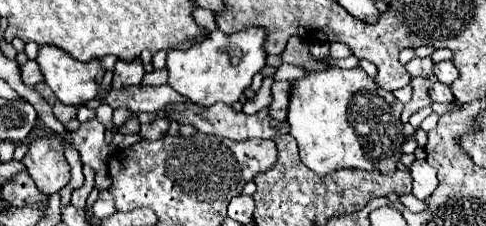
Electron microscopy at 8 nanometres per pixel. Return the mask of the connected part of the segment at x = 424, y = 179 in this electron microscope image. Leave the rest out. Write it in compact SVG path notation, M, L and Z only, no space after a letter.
M414 161L410 165L410 173L412 173L412 181L414 181L414 191L412 193L418 199L424 201L438 187L436 169L432 165L428 165L426 161Z

